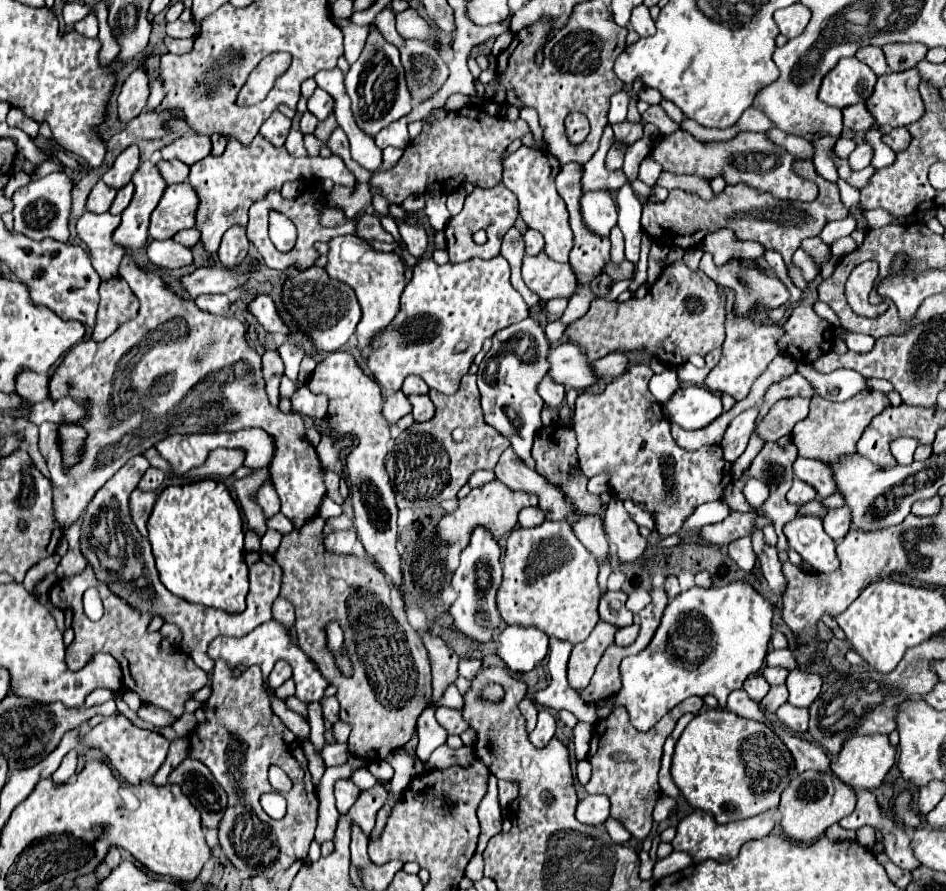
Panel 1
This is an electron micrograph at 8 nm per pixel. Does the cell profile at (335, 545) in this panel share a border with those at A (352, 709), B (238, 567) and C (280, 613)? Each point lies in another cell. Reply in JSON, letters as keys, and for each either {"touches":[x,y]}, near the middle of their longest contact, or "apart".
{"A":{"touches":[333,551]},"B":"apart","C":"apart"}

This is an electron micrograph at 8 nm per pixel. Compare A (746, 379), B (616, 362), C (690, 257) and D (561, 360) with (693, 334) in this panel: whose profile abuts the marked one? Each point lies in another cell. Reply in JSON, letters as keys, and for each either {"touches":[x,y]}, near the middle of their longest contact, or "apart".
{"A":{"touches":[726,316]},"B":{"touches":[608,353]},"C":{"touches":[687,266]},"D":{"touches":[582,348]}}

